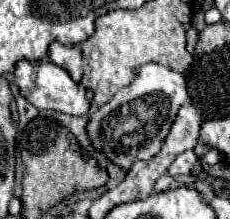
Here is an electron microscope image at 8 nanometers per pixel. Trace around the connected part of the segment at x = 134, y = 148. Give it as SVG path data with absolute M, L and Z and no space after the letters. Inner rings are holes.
M145 64L133 84L125 86L107 104L91 112L87 136L95 150L103 152L113 164L129 172L137 160L149 160L161 150L177 110L187 100L189 94L183 74L173 72L161 64Z

